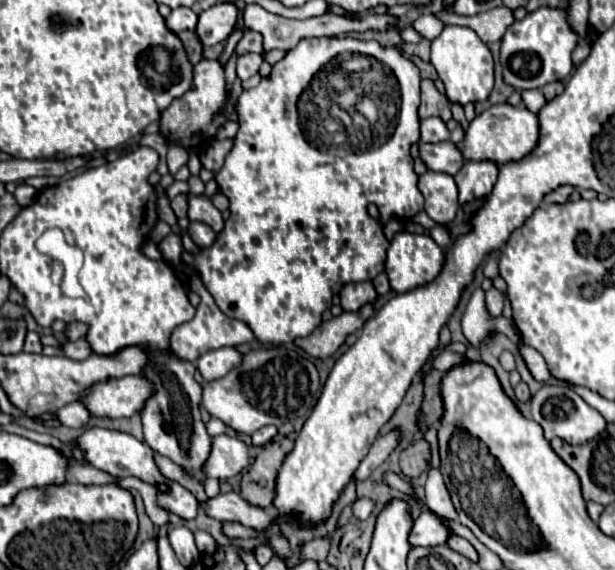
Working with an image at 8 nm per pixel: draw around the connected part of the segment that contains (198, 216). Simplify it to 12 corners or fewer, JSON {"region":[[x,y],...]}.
{"region":[[189,193],[189,219],[223,231],[223,215],[205,195]]}

